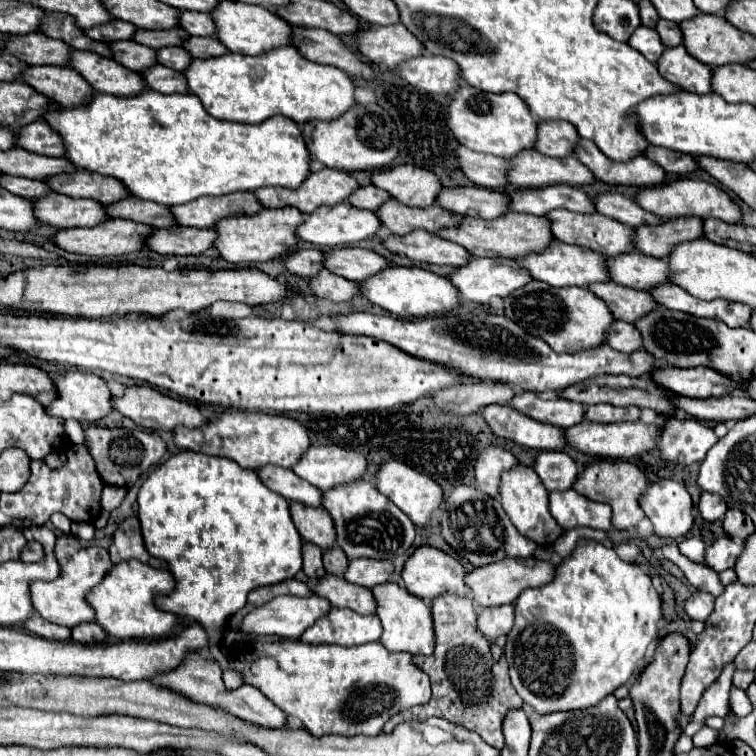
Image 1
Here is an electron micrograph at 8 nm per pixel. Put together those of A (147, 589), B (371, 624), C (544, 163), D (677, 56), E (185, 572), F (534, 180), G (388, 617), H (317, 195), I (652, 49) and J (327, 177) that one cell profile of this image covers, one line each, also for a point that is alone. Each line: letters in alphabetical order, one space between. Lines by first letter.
A
B
C F
D
E
G
H J
I

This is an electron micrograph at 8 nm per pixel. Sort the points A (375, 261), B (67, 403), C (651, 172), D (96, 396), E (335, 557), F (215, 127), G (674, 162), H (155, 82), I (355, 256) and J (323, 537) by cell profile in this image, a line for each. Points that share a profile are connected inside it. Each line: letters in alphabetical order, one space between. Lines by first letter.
A I
B D
C
E
F
G
H
J

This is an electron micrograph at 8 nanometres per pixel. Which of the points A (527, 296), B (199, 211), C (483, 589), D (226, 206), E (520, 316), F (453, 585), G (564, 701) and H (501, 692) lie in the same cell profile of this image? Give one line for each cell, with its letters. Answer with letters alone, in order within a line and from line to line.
A E
B D
C
F
G
H

